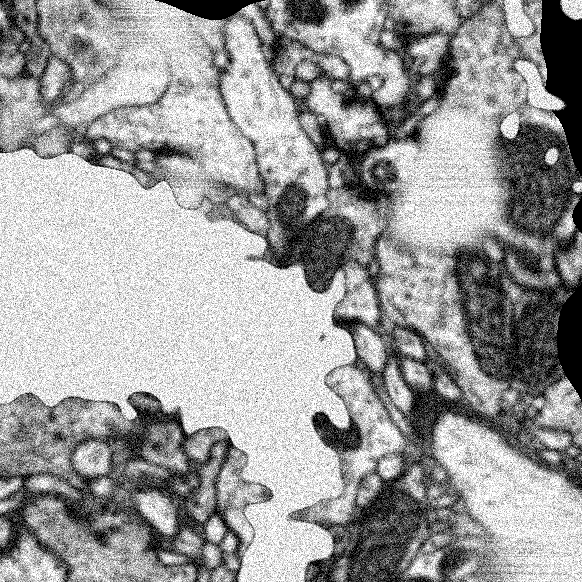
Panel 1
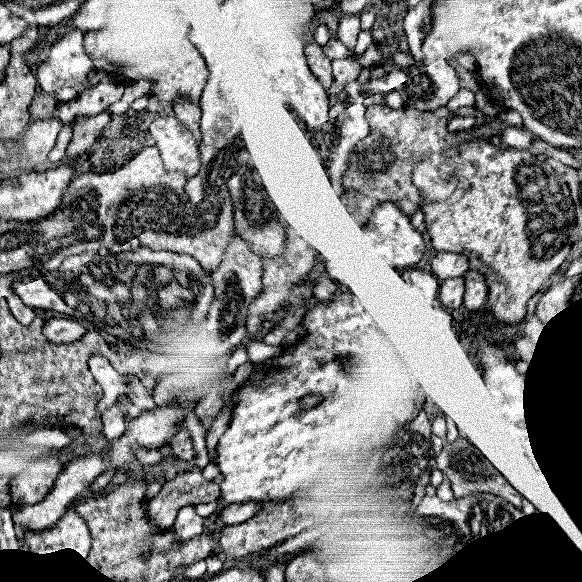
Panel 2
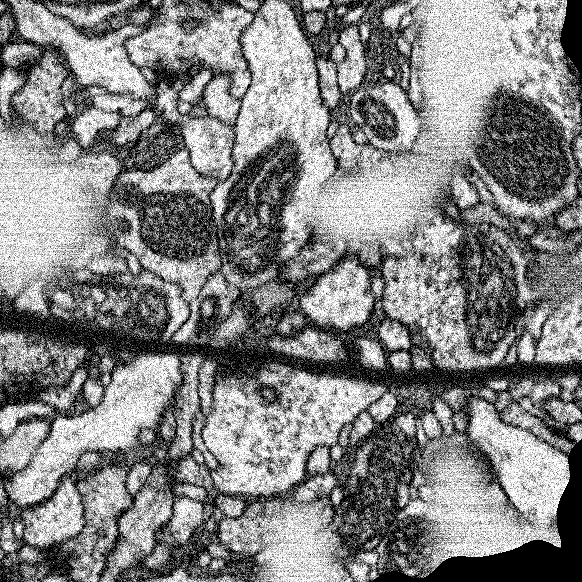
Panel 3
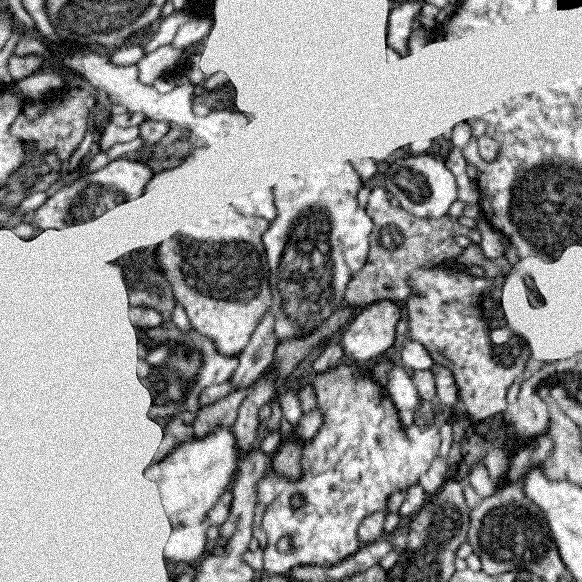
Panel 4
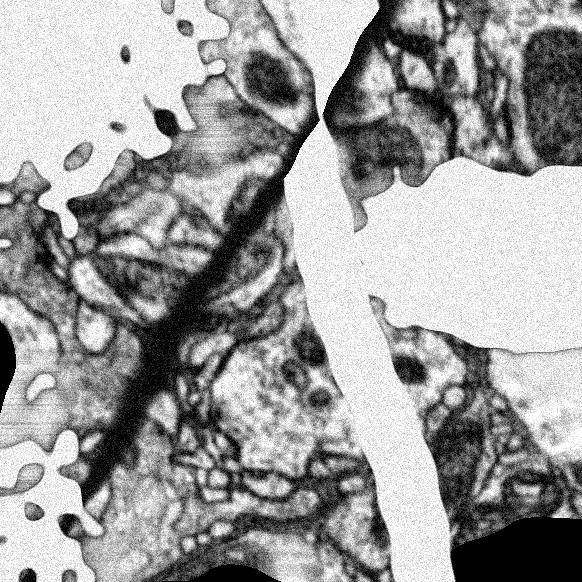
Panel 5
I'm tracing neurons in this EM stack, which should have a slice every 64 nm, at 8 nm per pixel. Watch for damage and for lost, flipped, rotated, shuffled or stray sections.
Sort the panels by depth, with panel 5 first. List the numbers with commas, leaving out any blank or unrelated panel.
5, 1, 2, 3, 4

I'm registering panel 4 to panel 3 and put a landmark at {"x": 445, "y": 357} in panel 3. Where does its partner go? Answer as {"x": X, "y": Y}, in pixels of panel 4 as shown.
{"x": 469, "y": 370}

